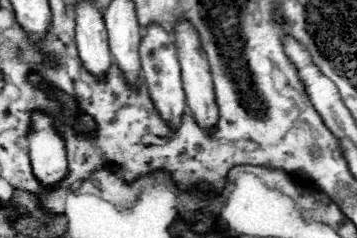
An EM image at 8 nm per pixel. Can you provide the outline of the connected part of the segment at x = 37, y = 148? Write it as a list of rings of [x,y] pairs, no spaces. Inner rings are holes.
[[[34,110],[30,116],[28,148],[34,176],[44,186],[54,186],[68,172],[66,146],[62,134],[54,128],[54,118],[42,110]]]

